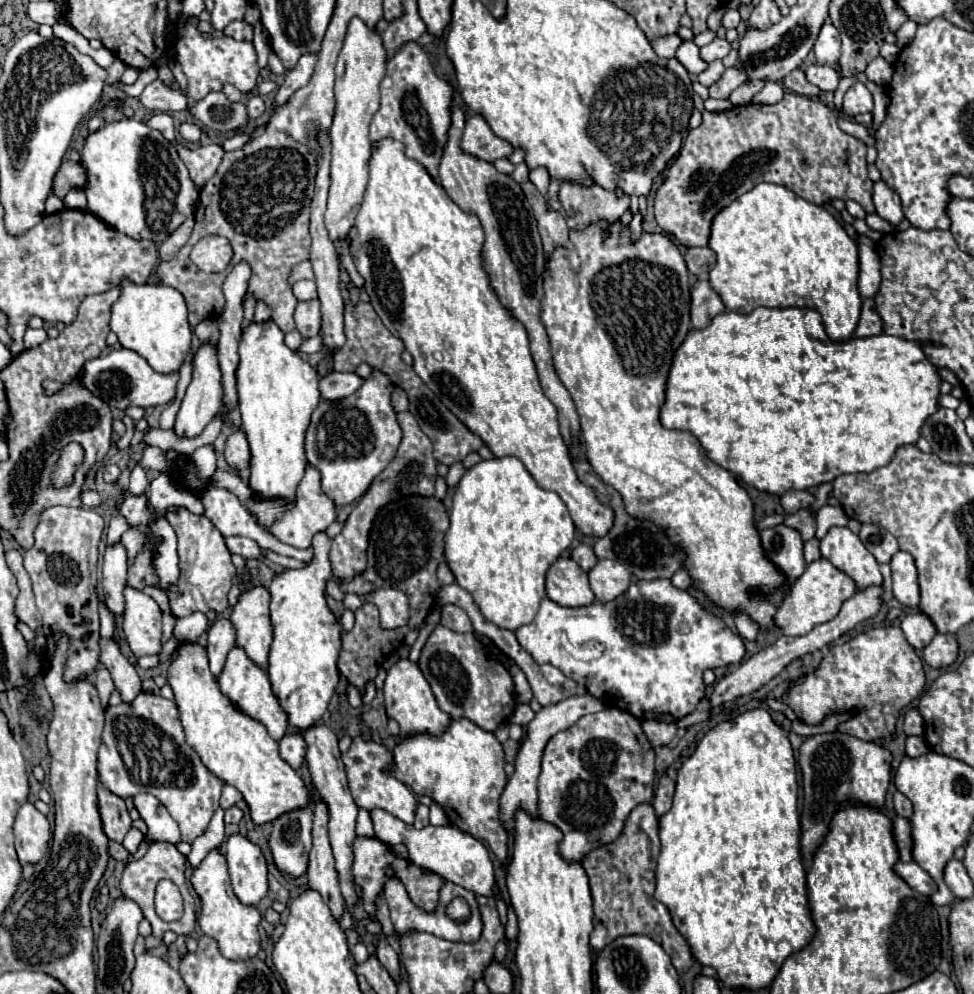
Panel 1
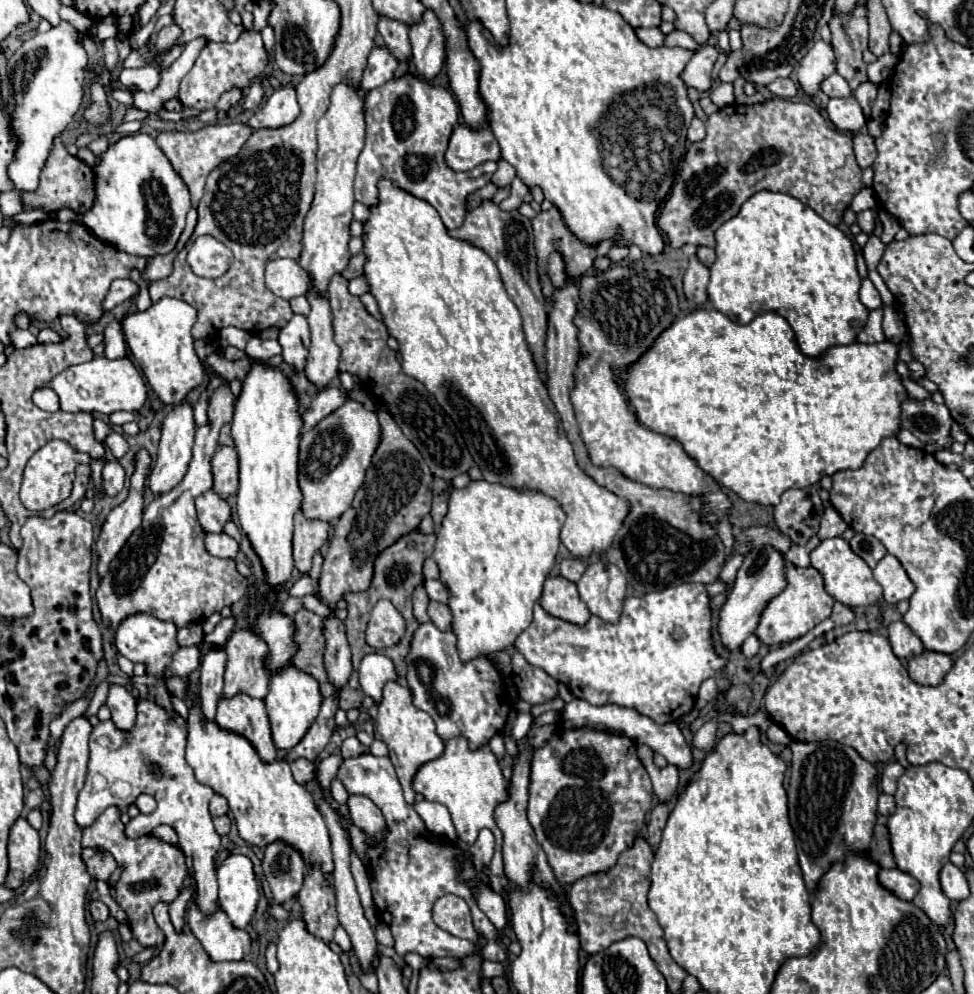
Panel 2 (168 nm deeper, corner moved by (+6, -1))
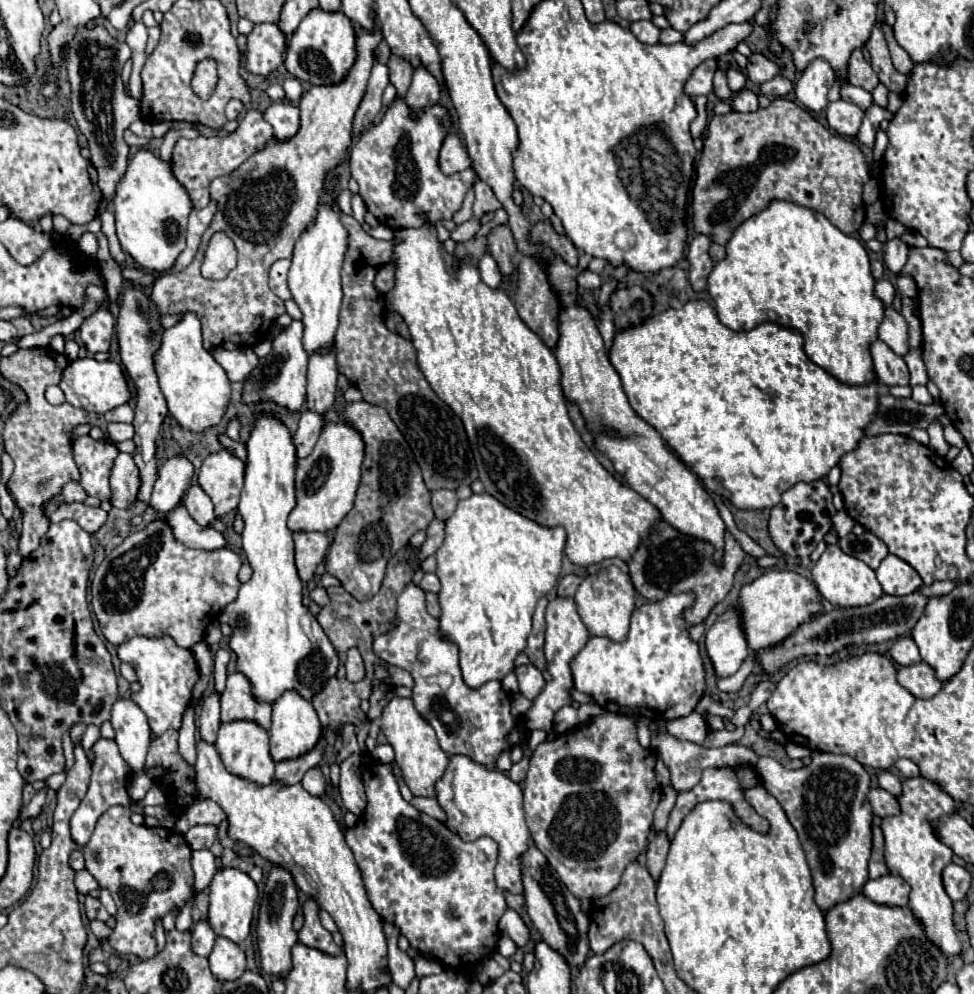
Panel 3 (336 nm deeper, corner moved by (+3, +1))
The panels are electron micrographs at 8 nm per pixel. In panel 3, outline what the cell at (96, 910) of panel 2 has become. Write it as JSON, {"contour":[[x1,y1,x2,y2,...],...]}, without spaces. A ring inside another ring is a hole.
{"contour":[[93,896,85,898,85,914,89,920,107,920,107,912,101,908,101,902]]}

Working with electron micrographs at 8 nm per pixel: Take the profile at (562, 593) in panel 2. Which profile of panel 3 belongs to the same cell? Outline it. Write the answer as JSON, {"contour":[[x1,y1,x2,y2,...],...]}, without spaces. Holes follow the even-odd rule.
{"contour":[[551,596,547,612,547,632,545,632,545,660,547,660,547,672,551,674,551,680,543,686,539,696,533,698,531,708,523,714,523,728,527,732,533,730,545,730,549,732,553,726,553,718,559,708,569,706,573,702,571,698,571,688,573,688,573,674,571,674,571,660,579,654,579,650,587,644,587,628,583,628,583,622,579,620,579,614,575,612,575,602,571,598,559,598]]}

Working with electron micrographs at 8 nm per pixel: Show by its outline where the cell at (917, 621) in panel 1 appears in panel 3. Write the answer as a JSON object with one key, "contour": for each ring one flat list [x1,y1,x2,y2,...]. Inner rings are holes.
{"contour":[[903,636,903,638,895,640,891,650,889,650,889,654,891,654,893,662,897,662,899,666,911,666,911,664,921,662,919,648,913,642,913,638,909,638,909,636]]}

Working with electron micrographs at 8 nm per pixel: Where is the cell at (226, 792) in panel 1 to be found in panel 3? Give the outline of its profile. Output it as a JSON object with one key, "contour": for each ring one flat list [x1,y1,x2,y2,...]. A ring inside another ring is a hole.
{"contour":[[197,800,189,808,183,810,183,814,179,816,179,820,175,824,175,830,185,834,189,828,193,828,197,824,213,824,213,826,217,826,223,820,225,820,223,810,215,802,211,802,211,800]]}

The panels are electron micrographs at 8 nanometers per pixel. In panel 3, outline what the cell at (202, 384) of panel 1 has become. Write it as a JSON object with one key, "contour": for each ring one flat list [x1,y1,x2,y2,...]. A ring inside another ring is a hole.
{"contour":[[183,456,169,458,159,468,159,478,155,482,149,506,157,514,171,512,181,502,185,490,189,488,191,476,193,476,193,464,187,458]]}

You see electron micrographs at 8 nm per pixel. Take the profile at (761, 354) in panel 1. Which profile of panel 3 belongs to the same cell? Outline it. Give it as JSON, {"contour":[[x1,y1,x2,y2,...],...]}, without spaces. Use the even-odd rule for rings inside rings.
{"contour":[[691,300,685,306,681,306,679,310,669,308,665,312,649,316,647,320,643,320,637,326,617,330,615,338,613,338,613,346,609,350,609,360,621,376,623,390,629,398,631,408,663,436,663,440,669,444,669,448,679,456,679,460,691,472,695,472,699,476,699,480,705,484,705,488,709,492,727,498,735,508,741,508,741,510,773,508,775,504,779,504,781,494,787,488,791,488,793,484,797,484,801,480,811,482,811,480,825,478,827,472,835,464,839,464,843,454,857,448,859,440,863,438,863,428,867,426,867,420,871,420,871,416,875,416,875,408,879,408,877,382,867,384,867,386,847,386,847,384,839,382,837,378,833,378,831,374,827,374,823,368,819,368,817,364,813,364,807,358,807,354,803,352,803,342,801,342,799,332,783,328,779,324,771,324,771,322,765,322,749,332,735,332,719,322,717,310,711,304,707,304,705,300]]}

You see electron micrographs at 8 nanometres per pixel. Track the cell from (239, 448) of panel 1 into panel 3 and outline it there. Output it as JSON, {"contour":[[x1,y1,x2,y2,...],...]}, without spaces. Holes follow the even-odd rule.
{"contour":[[229,450,209,454,203,460,197,482,211,498,217,518,237,510,239,494,243,488,243,468,243,462]]}

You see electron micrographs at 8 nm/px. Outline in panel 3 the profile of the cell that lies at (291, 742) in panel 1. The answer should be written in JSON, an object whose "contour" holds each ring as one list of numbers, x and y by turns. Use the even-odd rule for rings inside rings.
{"contour":[[311,768,311,772,307,772,307,776,303,776,301,780,303,788,313,794,313,796,325,796,325,790,327,790,327,780,325,776,321,774,319,768]]}

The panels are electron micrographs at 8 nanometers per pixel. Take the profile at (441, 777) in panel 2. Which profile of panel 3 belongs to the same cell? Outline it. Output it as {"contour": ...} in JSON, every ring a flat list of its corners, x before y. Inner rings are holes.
{"contour":[[451,756,449,768,435,788,437,802,447,812,447,828,457,832,465,842,473,842,481,836,493,838,499,846,499,860,495,866,497,886,511,894,523,894,521,856,529,850,529,830,519,784,499,770,487,770,473,760,467,760,467,756]]}

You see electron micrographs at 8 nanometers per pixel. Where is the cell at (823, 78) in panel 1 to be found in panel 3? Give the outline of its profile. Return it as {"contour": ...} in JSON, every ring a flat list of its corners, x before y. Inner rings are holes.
{"contour":[[843,84,841,86,841,98,847,100,847,102,853,102,857,104,861,110,867,110,871,104,873,104,873,96,863,90,863,88,855,88,851,84]]}

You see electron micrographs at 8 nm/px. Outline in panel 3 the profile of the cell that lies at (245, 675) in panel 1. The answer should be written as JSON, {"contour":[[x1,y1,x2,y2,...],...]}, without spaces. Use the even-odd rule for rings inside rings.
{"contour":[[247,720,221,724,215,748,221,756,227,772,231,772,239,778,247,778,247,780,255,782,257,786,271,784,273,772,275,772,275,762,271,760,271,754,269,754,269,734,263,728,259,728,259,724,247,722]]}

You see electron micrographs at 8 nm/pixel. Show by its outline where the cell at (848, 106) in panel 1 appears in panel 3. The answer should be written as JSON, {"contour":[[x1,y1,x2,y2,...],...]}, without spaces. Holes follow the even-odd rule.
{"contour":[[837,100,827,106,827,122,841,136,857,136,863,120,863,110,851,102]]}

